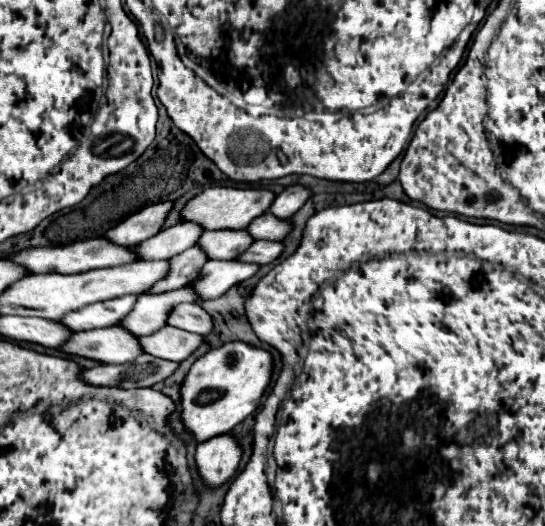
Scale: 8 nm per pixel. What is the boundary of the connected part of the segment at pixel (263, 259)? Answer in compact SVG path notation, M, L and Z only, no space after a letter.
M256 240L254 244L250 244L240 256L236 256L234 260L238 262L252 262L252 264L270 264L274 262L282 252L282 242L266 242L266 240Z

